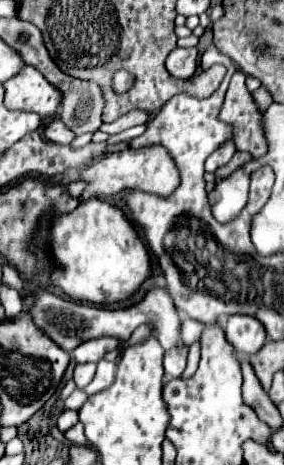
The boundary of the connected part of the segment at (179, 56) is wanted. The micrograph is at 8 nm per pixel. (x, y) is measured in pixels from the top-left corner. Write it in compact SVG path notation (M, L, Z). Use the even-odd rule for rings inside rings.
M174 49L166 59L166 69L178 79L190 79L198 67L198 49Z

